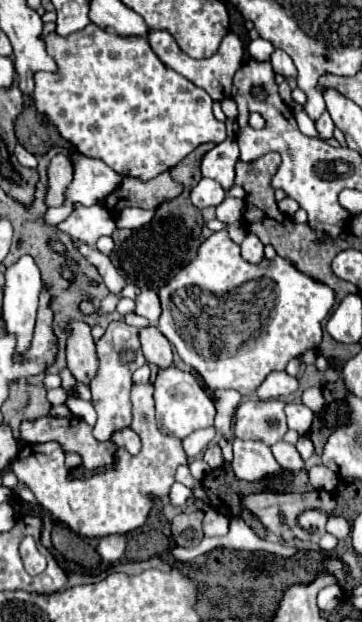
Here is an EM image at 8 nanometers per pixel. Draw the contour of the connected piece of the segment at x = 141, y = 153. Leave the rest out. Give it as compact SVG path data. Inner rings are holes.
M93 23L67 37L59 37L53 31L47 35L43 33L41 39L45 41L47 53L57 63L57 71L37 71L33 75L35 107L79 153L105 161L111 169L125 177L149 181L175 167L195 147L203 143L221 143L227 139L225 123L217 121L213 115L213 99L209 93L169 69L153 53L147 39L137 41L137 37L113 37L113 33L105 33Z

